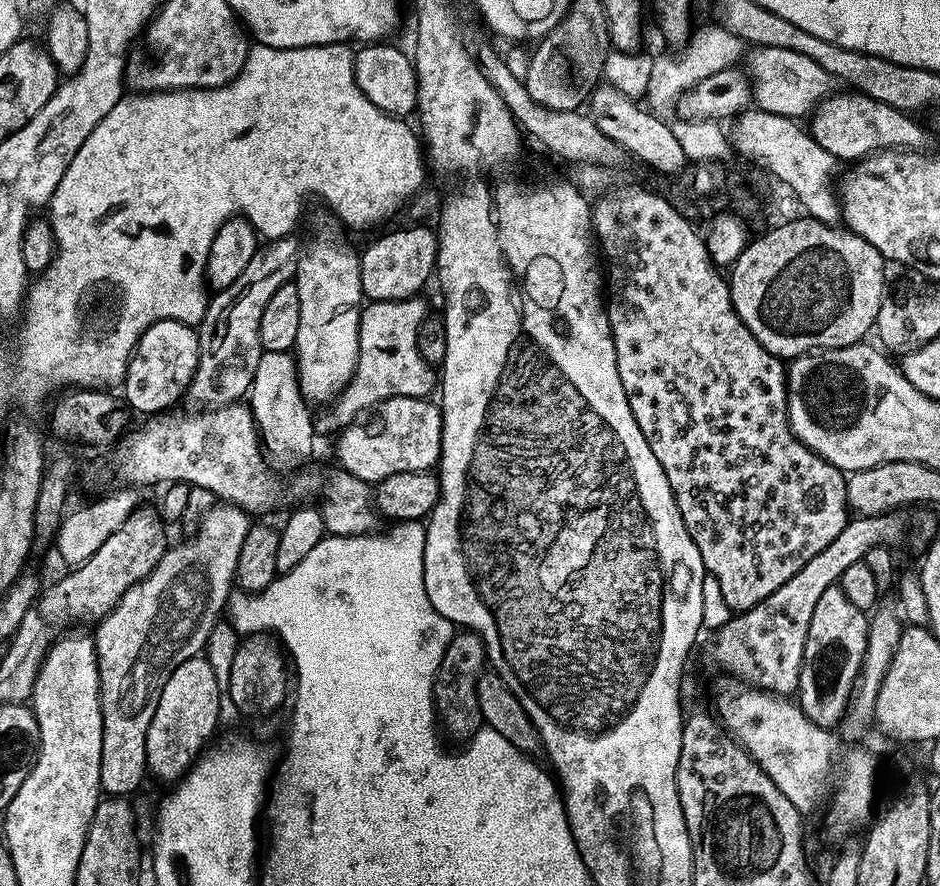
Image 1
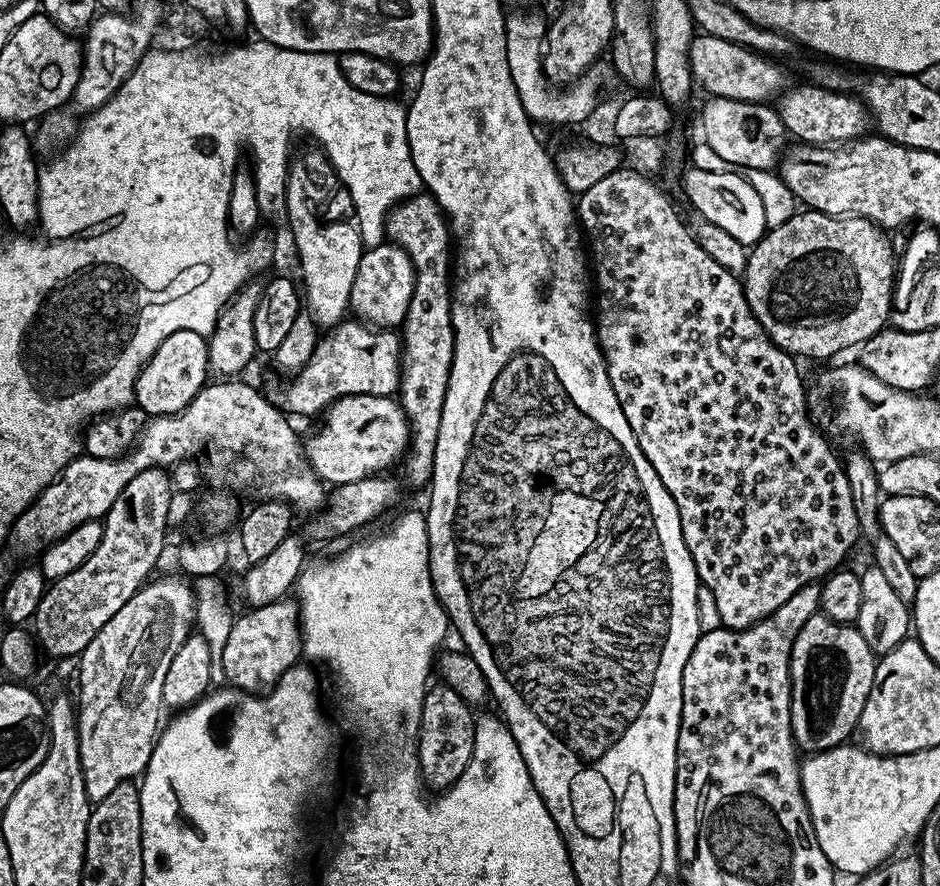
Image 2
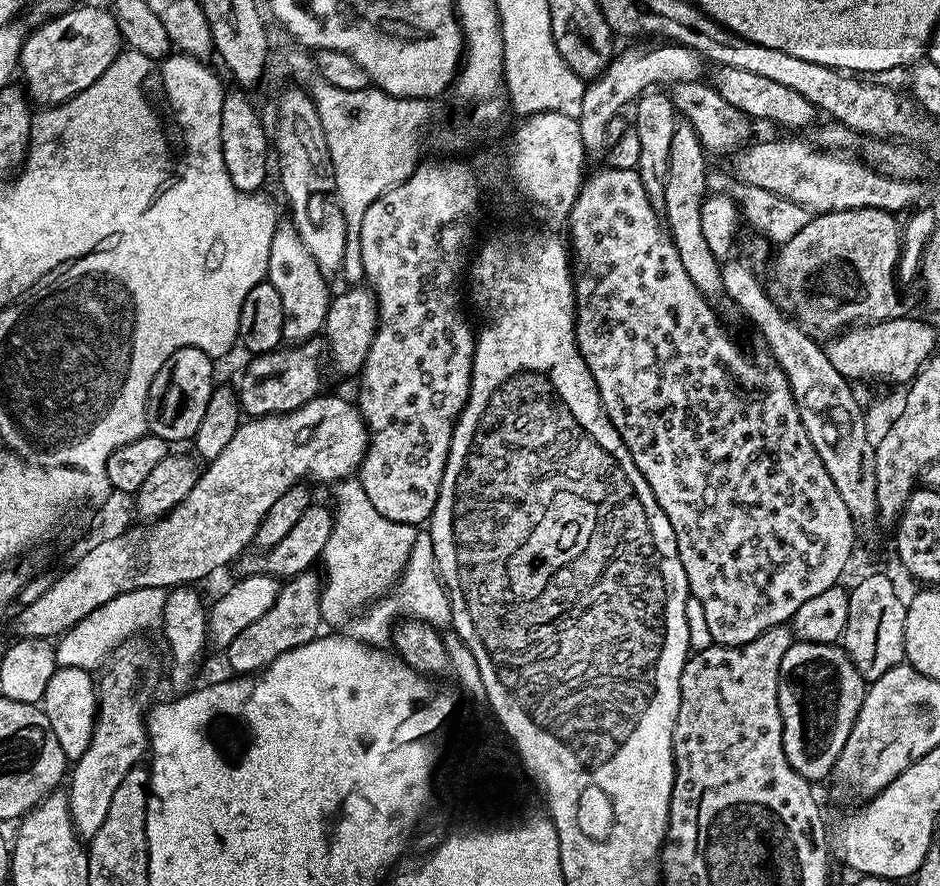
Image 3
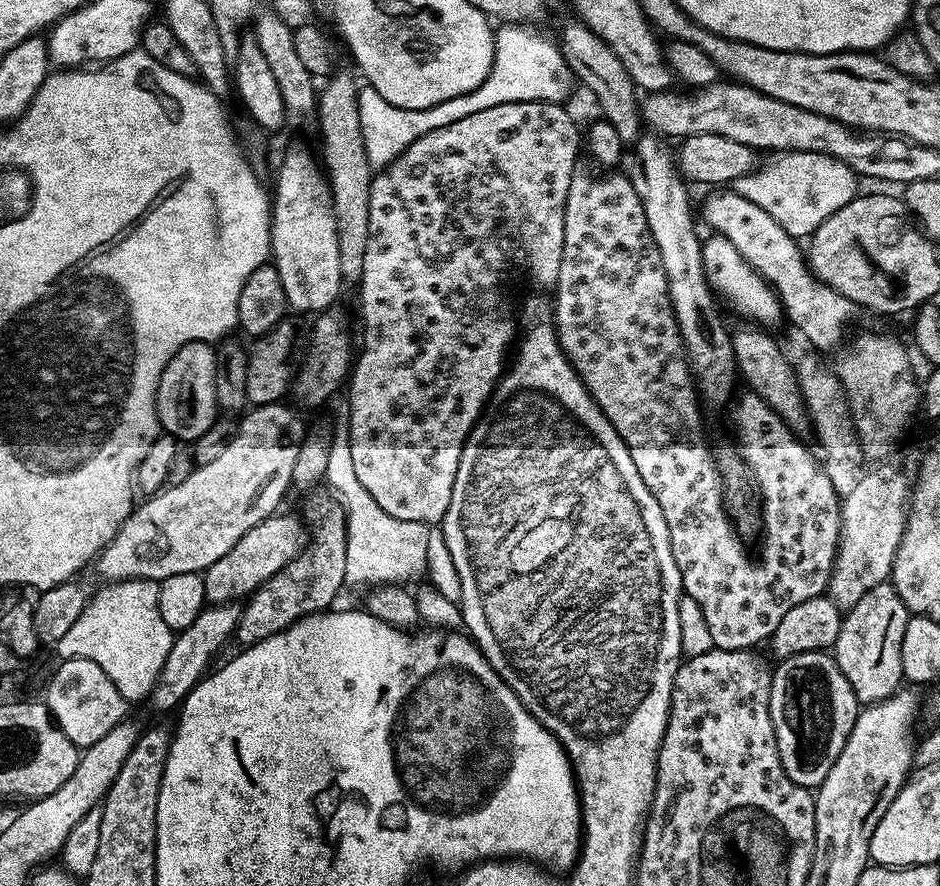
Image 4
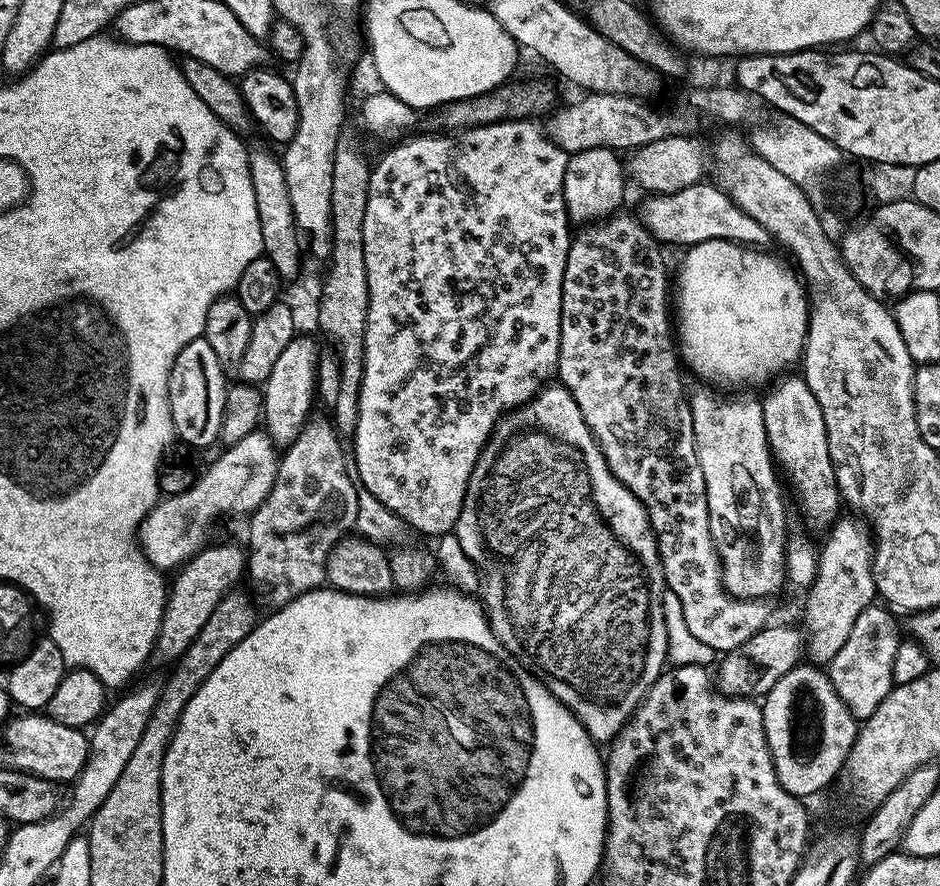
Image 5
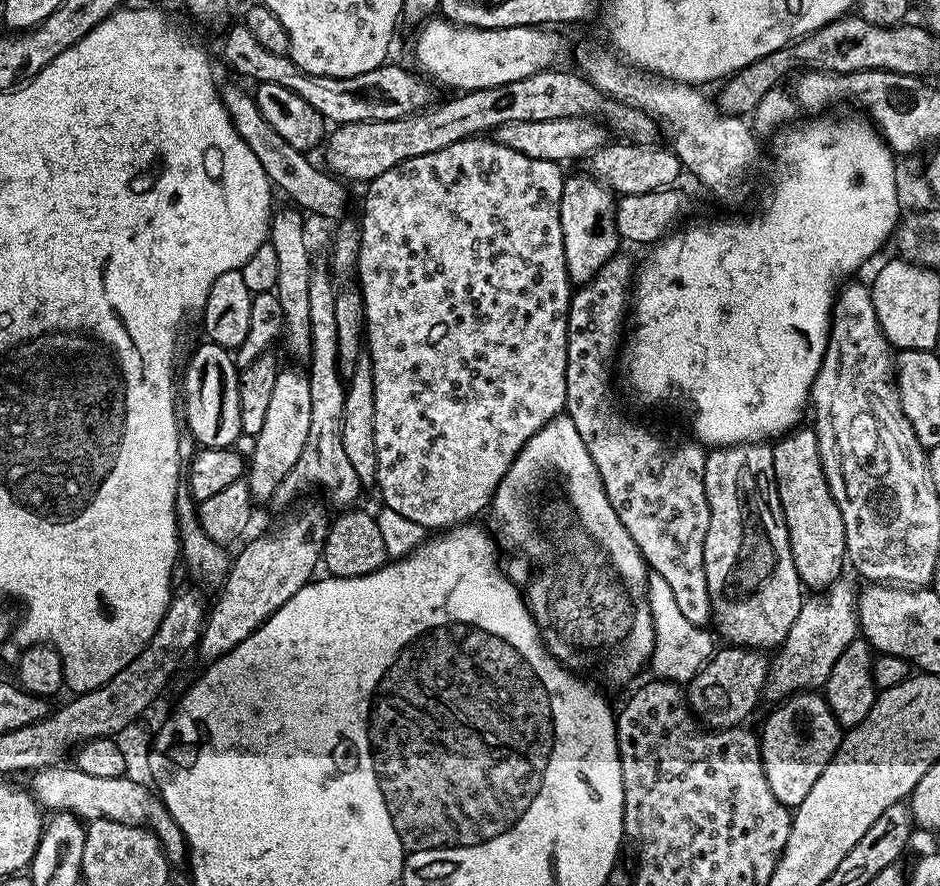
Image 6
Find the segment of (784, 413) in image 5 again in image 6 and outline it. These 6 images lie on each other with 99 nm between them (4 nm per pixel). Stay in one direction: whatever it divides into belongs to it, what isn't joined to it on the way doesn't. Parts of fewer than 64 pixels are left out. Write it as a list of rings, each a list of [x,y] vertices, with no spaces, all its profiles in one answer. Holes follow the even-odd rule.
[[[797,427],[771,445],[774,478],[788,527],[790,554],[797,568],[797,578],[805,589],[826,590],[846,568],[846,526],[842,526],[838,502],[834,502],[834,494],[830,494],[822,470],[815,427],[804,427]]]

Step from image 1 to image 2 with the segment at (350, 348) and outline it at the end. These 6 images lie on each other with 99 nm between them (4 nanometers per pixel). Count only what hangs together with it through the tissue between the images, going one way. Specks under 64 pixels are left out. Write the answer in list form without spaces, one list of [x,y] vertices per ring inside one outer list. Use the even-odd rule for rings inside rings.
[[[311,147],[289,163],[282,204],[288,207],[288,224],[292,227],[292,240],[300,255],[300,276],[304,279],[302,300],[307,315],[321,329],[328,330],[341,323],[349,311],[354,274],[358,274],[366,246],[360,241],[355,223],[350,222],[354,212],[350,194],[342,190],[340,180],[323,151]]]

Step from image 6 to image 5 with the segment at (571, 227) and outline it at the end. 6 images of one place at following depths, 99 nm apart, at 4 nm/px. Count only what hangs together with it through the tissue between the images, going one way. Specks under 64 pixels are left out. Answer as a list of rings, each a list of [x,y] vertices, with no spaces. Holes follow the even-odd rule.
[[[590,148],[569,155],[563,174],[563,200],[569,219],[577,224],[599,221],[613,215],[624,200],[626,164],[615,148]]]

